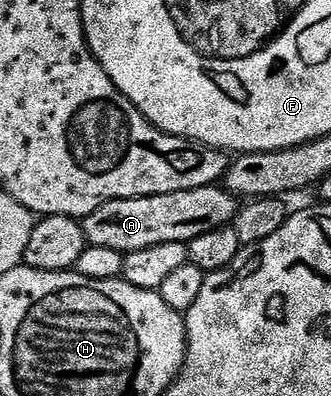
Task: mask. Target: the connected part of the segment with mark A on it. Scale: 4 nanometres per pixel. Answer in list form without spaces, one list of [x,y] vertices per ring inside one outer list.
[[[222,185],[164,193],[163,195],[149,195],[139,199],[113,199],[100,205],[100,209],[96,209],[92,214],[87,215],[82,223],[82,228],[89,246],[107,247],[123,253],[129,253],[136,249],[148,249],[152,245],[164,245],[168,241],[188,245],[196,237],[204,237],[204,233],[212,233],[212,229],[231,226],[239,206],[239,200]]]

